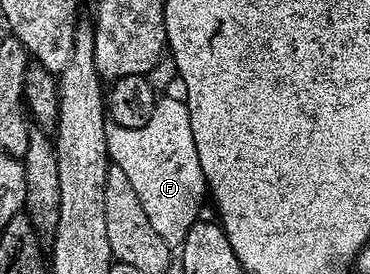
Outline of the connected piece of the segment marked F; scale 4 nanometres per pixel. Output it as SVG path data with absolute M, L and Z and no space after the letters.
M187 121L181 123L177 131L177 144L165 143L164 133L156 131L153 125L120 127L110 122L105 132L112 166L123 169L127 181L131 181L155 233L159 233L167 244L181 245L188 230L202 214L201 202L207 199L203 165L199 165L199 153L195 153L191 125Z

